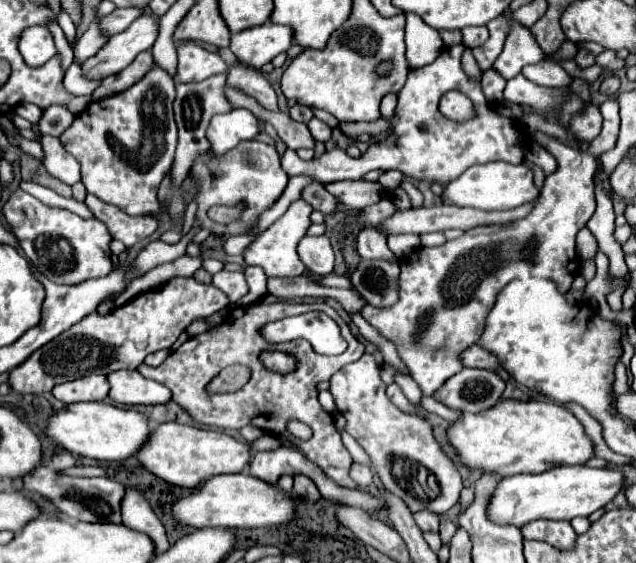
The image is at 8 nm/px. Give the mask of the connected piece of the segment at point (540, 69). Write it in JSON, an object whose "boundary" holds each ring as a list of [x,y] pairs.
{"boundary":[[[541,60],[537,64],[529,64],[523,68],[523,76],[539,86],[549,86],[549,88],[561,88],[571,84],[571,76],[551,60]]]}

